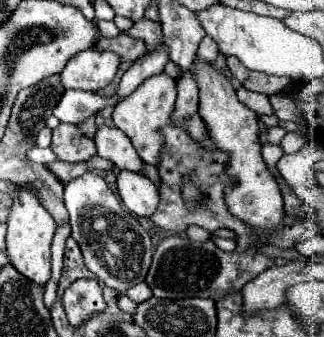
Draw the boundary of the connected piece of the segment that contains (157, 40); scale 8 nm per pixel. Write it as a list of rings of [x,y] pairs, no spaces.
[[[148,19],[138,21],[126,33],[134,38],[143,39],[147,44],[148,52],[153,52],[159,45],[162,45],[162,29],[154,21],[148,21]]]

